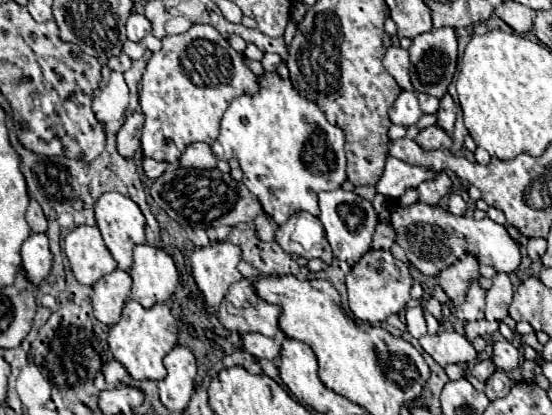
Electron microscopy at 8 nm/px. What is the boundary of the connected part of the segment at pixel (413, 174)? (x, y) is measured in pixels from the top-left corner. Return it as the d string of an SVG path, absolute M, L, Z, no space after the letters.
M387 157L385 171L383 171L381 179L377 181L375 189L377 189L377 193L387 195L389 199L399 199L409 187L417 187L419 183L435 179L437 175L439 173L431 167L409 165L395 157Z

